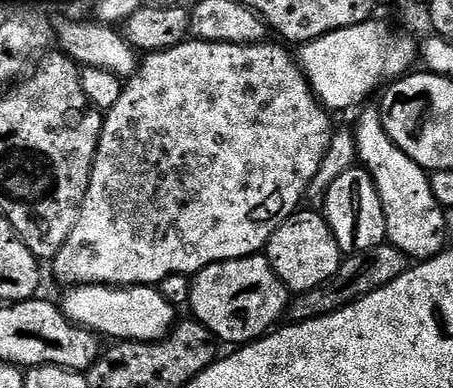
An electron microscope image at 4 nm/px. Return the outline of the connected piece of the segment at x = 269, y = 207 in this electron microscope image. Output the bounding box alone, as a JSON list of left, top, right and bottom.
[50,39,334,287]

